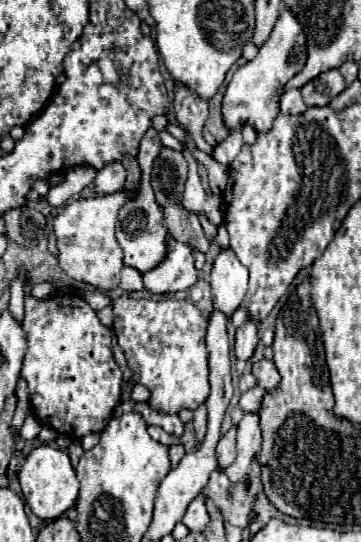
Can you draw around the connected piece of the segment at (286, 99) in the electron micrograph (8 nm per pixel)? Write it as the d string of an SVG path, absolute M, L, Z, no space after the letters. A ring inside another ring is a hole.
M290 89L284 91L280 97L280 113L288 113L288 115L300 115L306 111L306 103L302 99L300 89Z

